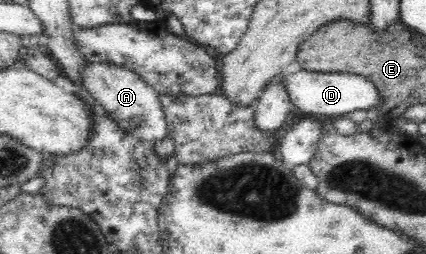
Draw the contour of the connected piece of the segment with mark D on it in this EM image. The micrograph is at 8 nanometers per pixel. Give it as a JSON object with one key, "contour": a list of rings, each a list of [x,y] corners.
{"contour":[[[300,69],[282,79],[293,106],[306,116],[327,119],[348,116],[350,112],[364,110],[370,114],[381,102],[378,89],[365,76],[347,72],[312,72]]]}

